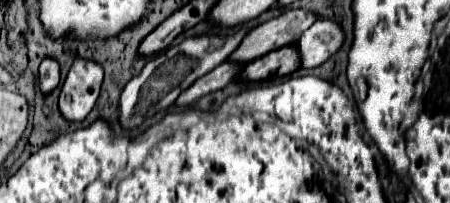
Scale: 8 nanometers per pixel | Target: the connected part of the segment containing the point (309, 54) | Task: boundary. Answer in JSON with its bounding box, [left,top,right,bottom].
[297,20,345,68]

